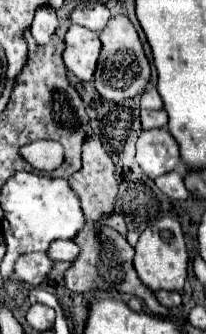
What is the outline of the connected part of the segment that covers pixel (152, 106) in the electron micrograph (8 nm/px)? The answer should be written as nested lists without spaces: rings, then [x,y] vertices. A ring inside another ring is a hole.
[[[156,88],[146,90],[142,94],[142,98],[140,98],[140,106],[142,108],[148,108],[148,110],[162,110],[162,98],[160,98],[158,90]]]

